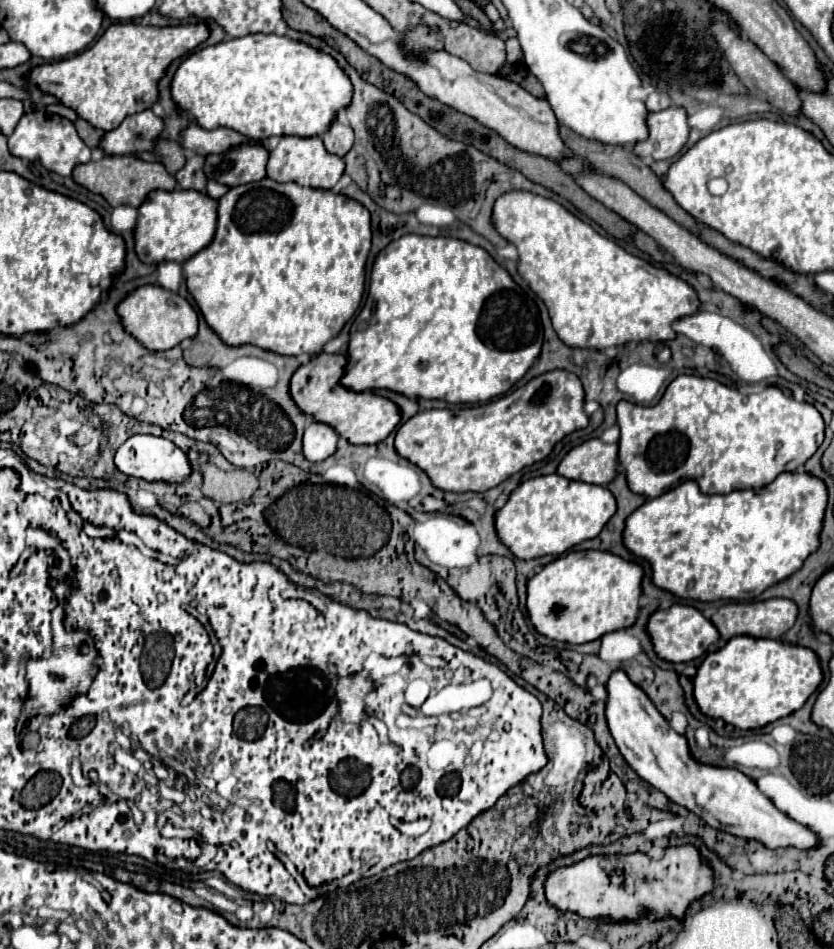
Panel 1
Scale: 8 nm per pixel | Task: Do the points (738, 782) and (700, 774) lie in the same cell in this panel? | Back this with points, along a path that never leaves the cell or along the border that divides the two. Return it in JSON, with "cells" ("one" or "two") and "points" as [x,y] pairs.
{"cells":"one","points":[[719,781]]}

